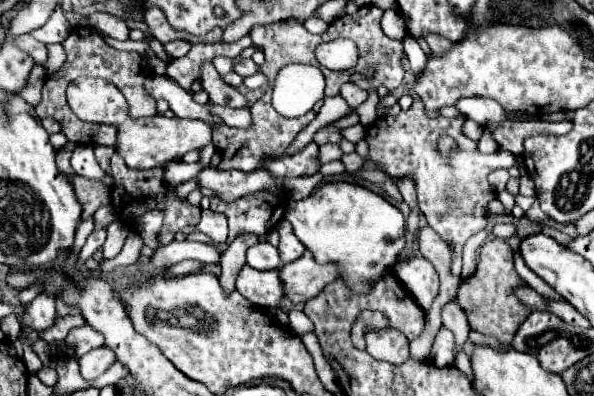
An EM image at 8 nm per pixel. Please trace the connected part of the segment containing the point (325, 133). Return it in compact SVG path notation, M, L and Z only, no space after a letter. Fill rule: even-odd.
M328 124L328 126L320 128L320 130L316 132L316 136L314 136L314 142L316 142L318 146L322 146L322 144L326 144L326 142L334 142L334 144L338 144L338 142L342 142L342 140L344 140L342 130L336 128L334 124Z

